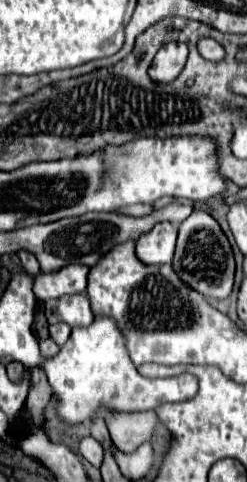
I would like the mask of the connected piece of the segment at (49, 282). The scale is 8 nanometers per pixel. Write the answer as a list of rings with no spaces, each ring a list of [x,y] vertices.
[[[72,265],[56,273],[48,275],[40,273],[34,279],[34,295],[38,301],[48,301],[48,299],[60,299],[64,295],[84,293],[88,283],[88,271],[90,269],[84,265]]]

